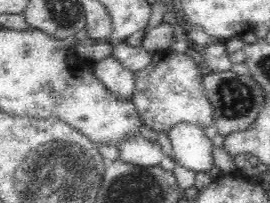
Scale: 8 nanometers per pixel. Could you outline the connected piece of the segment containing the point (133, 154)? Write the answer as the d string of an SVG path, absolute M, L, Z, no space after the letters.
M145 138L126 139L118 146L119 159L135 166L153 167L161 163L163 152L157 141L151 142Z

